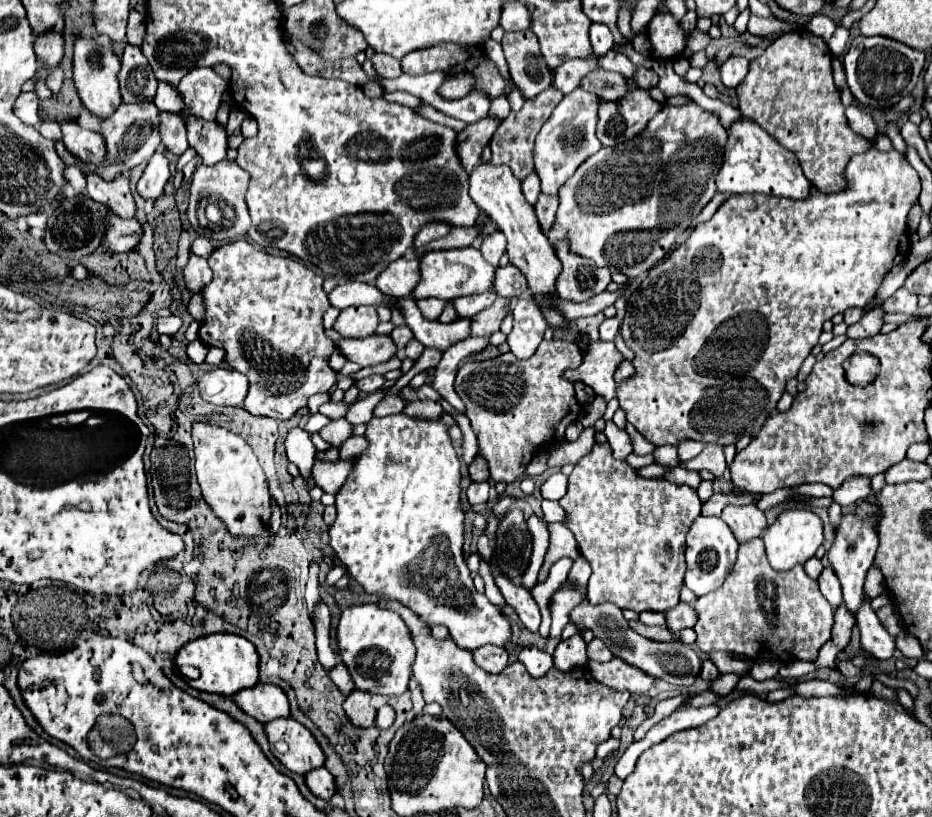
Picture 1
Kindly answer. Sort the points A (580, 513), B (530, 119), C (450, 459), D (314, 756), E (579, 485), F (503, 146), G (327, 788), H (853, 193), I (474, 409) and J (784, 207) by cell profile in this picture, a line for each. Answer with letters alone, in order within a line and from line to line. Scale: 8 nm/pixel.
A E
B F
C
D
G
H J
I

